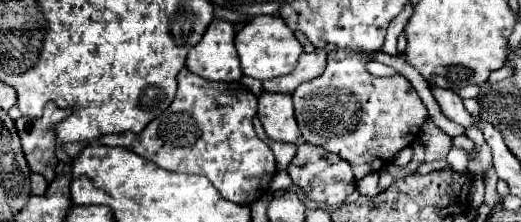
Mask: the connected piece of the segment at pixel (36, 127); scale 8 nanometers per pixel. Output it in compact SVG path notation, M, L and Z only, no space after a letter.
M52 103L44 107L44 115L36 121L28 121L28 117L20 117L16 121L16 129L20 135L22 151L28 161L28 167L32 173L44 175L48 181L54 177L56 169L56 135L54 135L54 125L66 119L72 111L70 109L60 109Z

